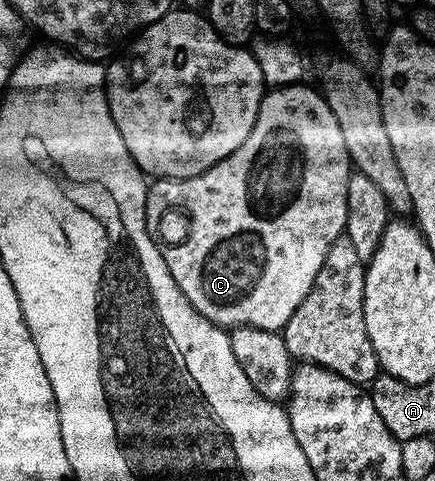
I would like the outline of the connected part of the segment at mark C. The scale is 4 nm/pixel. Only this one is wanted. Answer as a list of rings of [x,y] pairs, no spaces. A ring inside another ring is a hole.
[[[293,85],[269,90],[260,101],[256,120],[246,141],[242,141],[242,145],[238,145],[234,153],[230,153],[210,169],[192,175],[188,179],[156,179],[148,188],[148,200],[146,201],[148,232],[166,261],[166,269],[170,269],[170,277],[174,277],[178,289],[182,289],[186,301],[194,305],[196,312],[219,327],[225,329],[253,327],[263,331],[283,332],[298,307],[302,305],[304,298],[310,293],[326,261],[326,253],[330,253],[330,245],[334,245],[334,241],[338,241],[344,235],[348,212],[346,185],[348,178],[354,173],[354,168],[346,153],[346,140],[342,137],[342,129],[338,129],[338,121],[334,118],[330,105],[319,90],[311,91],[310,88],[304,86]]]

